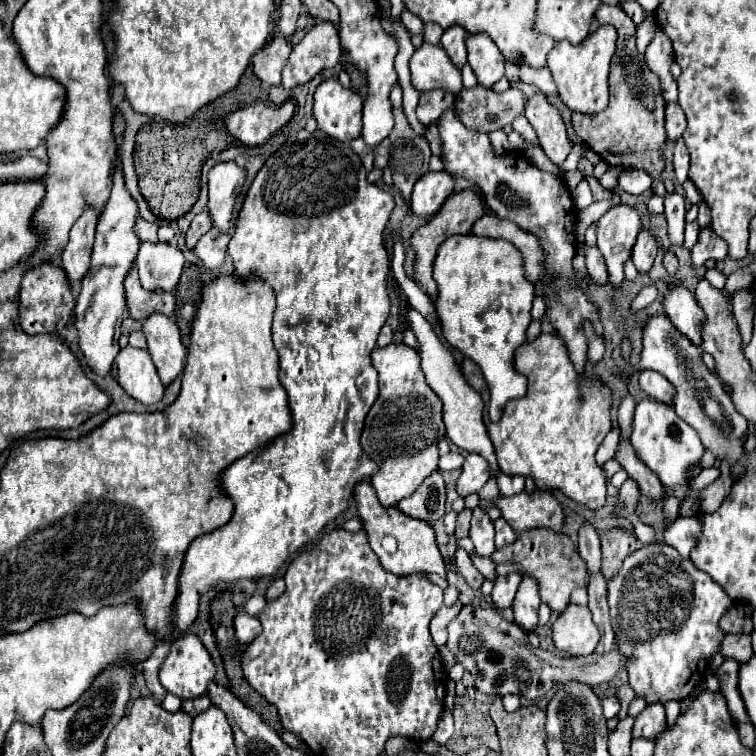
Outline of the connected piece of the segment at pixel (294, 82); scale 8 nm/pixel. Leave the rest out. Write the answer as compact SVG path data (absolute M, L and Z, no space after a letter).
M321 21L295 47L283 69L283 87L305 85L323 69L333 69L341 61L337 29Z

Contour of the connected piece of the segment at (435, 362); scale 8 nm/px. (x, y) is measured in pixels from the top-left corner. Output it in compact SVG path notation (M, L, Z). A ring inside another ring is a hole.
M415 309L407 311L407 321L411 325L411 331L415 333L415 337L421 343L419 349L419 357L421 357L421 369L425 373L425 379L429 383L429 387L439 395L439 399L443 401L443 421L447 427L447 437L463 451L467 453L477 453L481 455L491 469L491 479L497 479L499 475L499 465L497 465L497 457L495 457L495 447L487 435L485 423L483 423L483 399L469 387L469 383L463 379L459 365L455 363L453 355L441 345L441 341L437 339L437 335L433 333L431 325L427 323L427 319L417 313Z

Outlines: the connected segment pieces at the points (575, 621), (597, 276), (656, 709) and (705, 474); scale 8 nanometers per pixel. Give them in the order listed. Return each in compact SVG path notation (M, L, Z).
M569 605L553 623L553 643L567 655L590 655L599 640L600 632L591 619L589 607Z
M579 243L579 251L583 251L585 257L587 257L587 269L589 269L591 279L597 285L605 285L609 275L607 275L607 267L605 267L605 261L603 261L601 251L597 247L587 247L585 243Z
M647 705L643 713L635 719L633 725L633 739L645 737L645 739L655 739L659 733L665 729L665 709L663 705Z
M714 466L711 468L704 468L703 471L690 482L690 485L695 490L701 492L706 486L713 483L721 475L721 472Z

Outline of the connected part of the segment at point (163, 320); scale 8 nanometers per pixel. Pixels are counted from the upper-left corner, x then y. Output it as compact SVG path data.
M155 313L143 321L143 333L147 337L149 353L157 367L159 379L163 385L173 383L173 379L185 367L187 349L181 343L177 323L167 315Z

